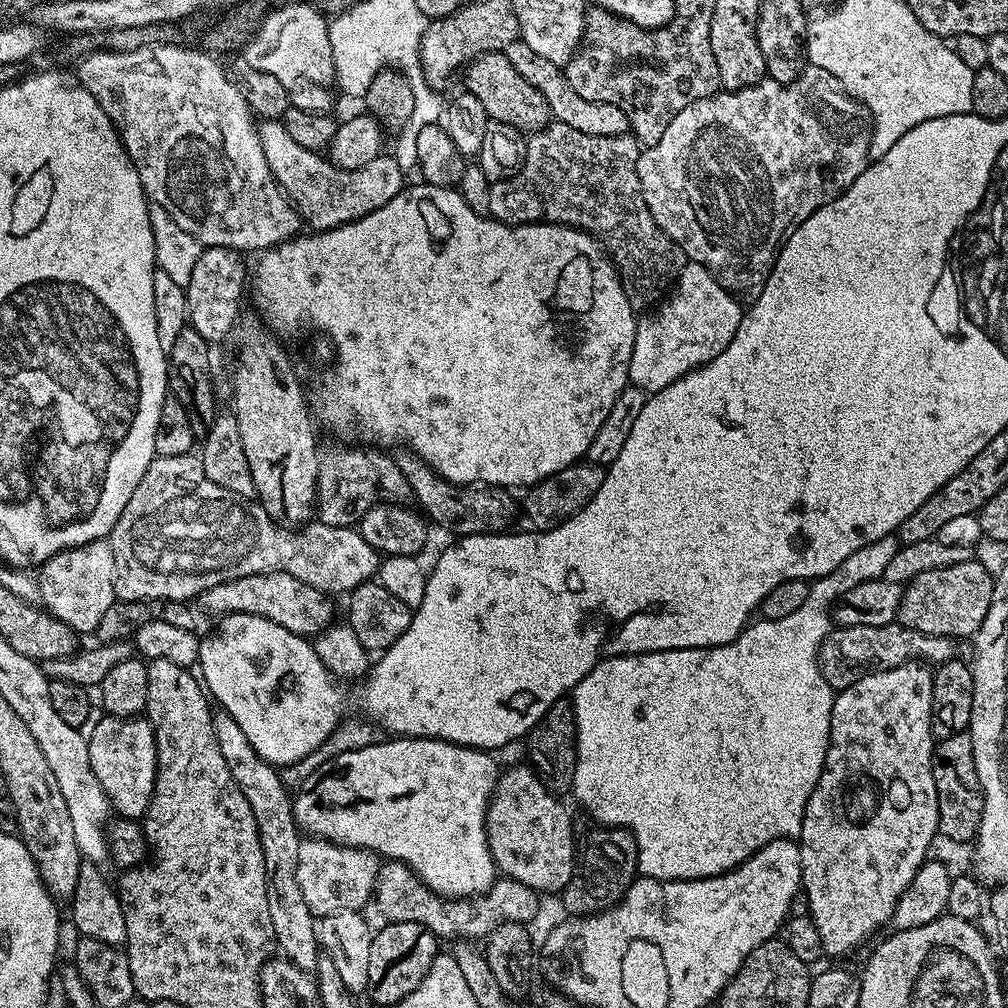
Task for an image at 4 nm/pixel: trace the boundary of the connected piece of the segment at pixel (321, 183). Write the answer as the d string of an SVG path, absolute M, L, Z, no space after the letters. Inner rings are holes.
M260 120L258 131L262 154L266 154L266 162L274 178L300 215L301 221L307 227L309 224L309 229L323 230L349 224L352 220L386 206L390 198L394 198L406 187L399 162L389 154L374 158L374 162L366 166L358 166L358 170L342 170L334 166L327 155L306 150L306 146L298 146L298 142L286 134L280 120Z

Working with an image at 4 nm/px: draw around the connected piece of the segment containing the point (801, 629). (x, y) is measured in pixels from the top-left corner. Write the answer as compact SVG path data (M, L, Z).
M880 534L877 540L876 537L869 539L862 550L854 550L850 558L842 558L842 566L834 566L830 574L811 581L809 596L794 614L778 621L757 619L741 630L734 642L713 648L675 648L640 652L636 656L610 656L596 664L594 670L590 670L590 674L586 674L586 678L582 678L582 682L572 689L570 703L572 713L576 715L576 765L570 796L596 819L593 821L597 825L627 828L632 833L636 839L636 870L640 876L701 880L737 868L770 842L796 840L799 837L806 802L810 802L810 794L814 794L814 786L818 786L818 778L824 769L830 734L834 690L820 672L818 655L819 646L830 631L829 609L850 590L854 590L854 586L881 579L897 547L897 537L892 534Z

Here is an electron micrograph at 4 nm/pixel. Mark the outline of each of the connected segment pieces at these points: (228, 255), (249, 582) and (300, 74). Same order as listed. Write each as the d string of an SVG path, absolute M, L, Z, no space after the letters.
M214 246L204 248L198 262L194 262L194 274L190 274L190 282L184 290L188 303L188 324L198 330L210 346L222 343L231 332L233 335L241 319L240 298L243 294L245 297L246 281L250 276L249 265L247 268L244 260L245 257L235 248Z
M255 572L218 586L210 586L200 593L198 604L215 618L223 618L230 612L254 614L258 618L278 622L278 626L299 636L315 638L333 623L332 604L328 600L331 599L325 593L319 592L314 586L306 586L306 582L298 582L298 578L285 572Z
M286 2L280 8L274 8L271 12L265 15L264 19L260 21L255 32L248 37L248 43L244 45L242 54L246 58L246 62L250 62L250 66L254 66L254 70L266 70L266 74L272 75L274 78L278 78L278 82L282 82L286 85L294 85L300 83L301 80L306 82L318 82L319 84L331 85L336 75L336 68L332 64L332 51L330 50L330 38L328 37L329 21L324 20L324 16L316 8L311 8L308 4L292 4L292 2Z

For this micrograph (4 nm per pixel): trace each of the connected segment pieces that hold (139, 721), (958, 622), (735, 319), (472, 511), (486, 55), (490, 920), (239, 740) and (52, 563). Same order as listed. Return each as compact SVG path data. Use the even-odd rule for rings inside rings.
M105 715L87 739L90 770L102 786L111 811L126 820L140 820L148 813L156 781L156 732L146 718Z
M973 558L954 566L942 566L942 570L926 570L926 574L918 574L918 578L904 585L899 623L927 636L975 637L982 618L986 618L986 610L990 610L994 583L993 573L988 573L987 566L978 560Z
M685 264L666 298L636 321L634 354L630 354L628 371L631 387L651 394L709 364L730 346L730 338L734 338L738 330L741 315L741 301L726 291L706 266Z
M400 450L394 456L397 466L410 482L412 500L418 505L419 511L433 525L453 532L453 537L477 536L483 532L500 534L505 531L504 523L516 516L516 500L507 488L497 488L494 484L455 484L442 478L420 456L407 450Z
M483 52L478 59L467 65L463 76L463 87L470 94L474 94L474 98L478 98L478 102L482 102L482 106L486 106L489 121L508 123L523 134L539 132L550 123L548 103L542 98L542 94L538 94L538 90L534 90L534 86L530 86L530 82L526 82L526 78L522 78L522 74L518 74L518 70L514 70L514 66L510 66L510 58L506 58L503 52Z
M397 860L381 863L376 876L374 904L387 921L418 922L426 926L437 939L454 938L453 940L480 940L504 923L524 924L532 920L539 910L537 893L517 880L502 876L494 880L491 887L481 897L461 897L457 901L443 900L429 890L413 874L412 869Z
M223 710L213 715L214 736L218 738L218 748L222 750L222 758L226 758L226 766L230 766L230 774L238 782L250 810L254 812L254 822L258 826L258 838L262 842L262 854L266 860L268 875L268 897L270 898L270 922L274 922L276 948L303 972L311 973L315 969L318 958L322 955L316 943L316 935L312 929L314 917L310 906L306 906L306 898L302 898L302 886L298 886L298 850L302 843L301 833L296 826L292 814L292 796L284 789L285 781L275 767L264 761L250 746L246 734L238 727L238 722L230 718Z
M107 539L67 548L39 565L38 596L43 607L77 634L95 633L102 614L117 601L114 594L114 554Z

